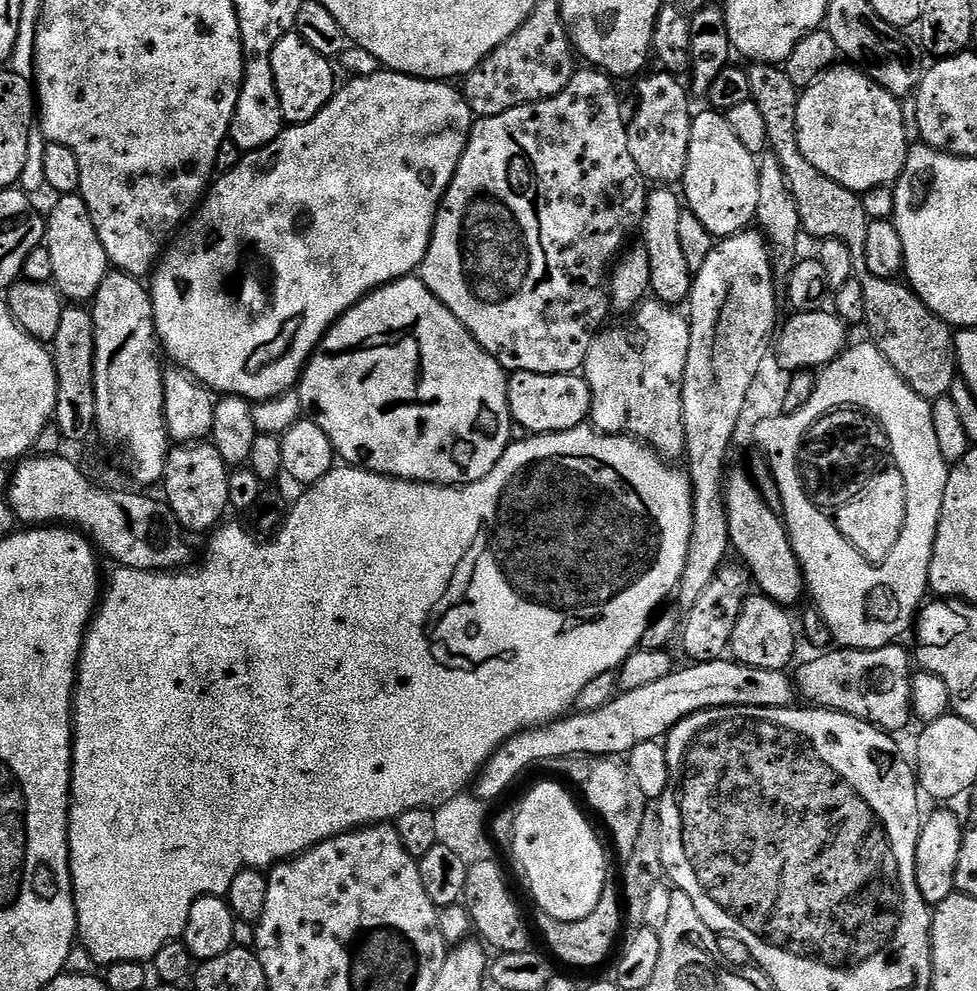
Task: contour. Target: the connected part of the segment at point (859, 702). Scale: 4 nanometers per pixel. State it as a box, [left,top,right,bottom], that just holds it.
[794,643,914,734]

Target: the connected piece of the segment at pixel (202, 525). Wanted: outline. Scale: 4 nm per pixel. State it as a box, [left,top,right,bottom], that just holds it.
[162,442,230,533]

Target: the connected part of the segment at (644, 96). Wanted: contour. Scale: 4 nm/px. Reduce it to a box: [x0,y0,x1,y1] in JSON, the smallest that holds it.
[627,71,694,186]

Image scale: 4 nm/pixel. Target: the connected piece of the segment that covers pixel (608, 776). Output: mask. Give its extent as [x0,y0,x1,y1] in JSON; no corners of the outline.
[542,755,648,860]

